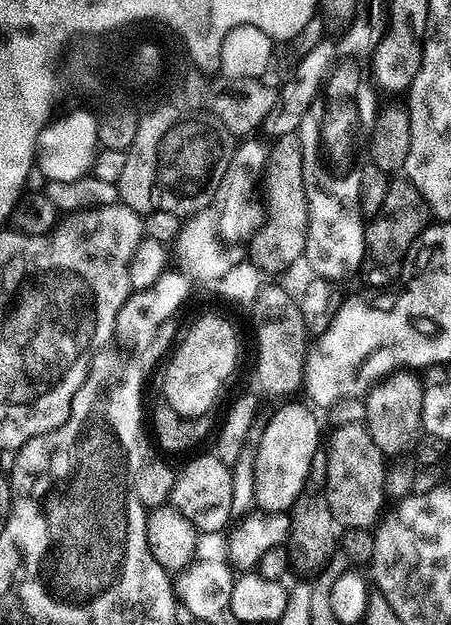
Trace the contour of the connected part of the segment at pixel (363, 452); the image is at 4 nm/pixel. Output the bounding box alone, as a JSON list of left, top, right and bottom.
[325,422,388,530]

